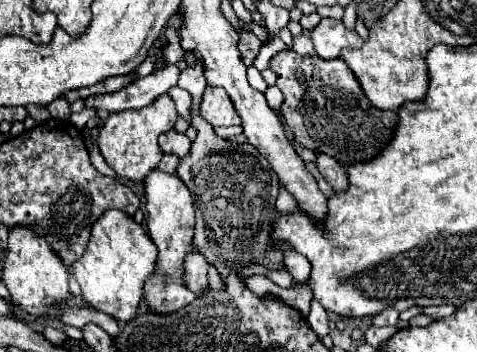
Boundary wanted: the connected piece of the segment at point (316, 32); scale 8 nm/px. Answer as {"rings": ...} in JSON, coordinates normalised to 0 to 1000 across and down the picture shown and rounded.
{"rings":[[[675,51],[671,68],[654,85],[654,119],[671,165],[709,165],[717,136],[759,136],[763,114],[746,85],[725,80],[713,57]]]}

